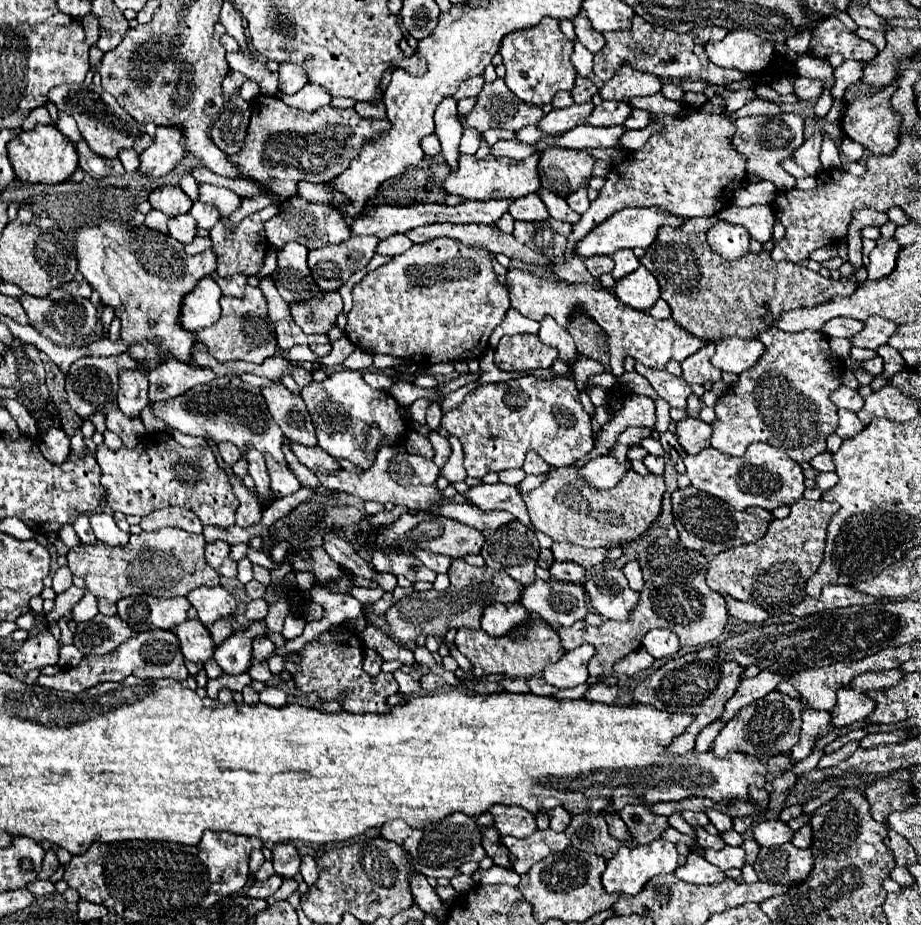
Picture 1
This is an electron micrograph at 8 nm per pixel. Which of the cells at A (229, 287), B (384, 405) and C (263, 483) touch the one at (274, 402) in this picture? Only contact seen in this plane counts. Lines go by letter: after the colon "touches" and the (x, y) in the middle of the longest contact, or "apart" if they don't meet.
A: apart
B: touches (310, 417)
C: apart

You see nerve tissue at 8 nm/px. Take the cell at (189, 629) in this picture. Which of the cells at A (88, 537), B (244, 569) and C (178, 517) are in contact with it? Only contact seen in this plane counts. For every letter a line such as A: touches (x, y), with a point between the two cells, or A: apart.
A: apart
B: apart
C: apart

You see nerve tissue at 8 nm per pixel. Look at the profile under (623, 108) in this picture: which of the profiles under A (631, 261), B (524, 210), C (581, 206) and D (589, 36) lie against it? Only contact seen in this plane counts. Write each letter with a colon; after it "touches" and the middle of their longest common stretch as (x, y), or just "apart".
A: apart
B: apart
C: apart
D: apart

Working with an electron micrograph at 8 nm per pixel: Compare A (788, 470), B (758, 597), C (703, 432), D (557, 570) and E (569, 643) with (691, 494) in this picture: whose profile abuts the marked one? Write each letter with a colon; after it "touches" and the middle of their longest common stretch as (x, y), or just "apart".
A: touches (727, 502)
B: touches (744, 543)
C: apart
D: apart
E: touches (693, 549)

